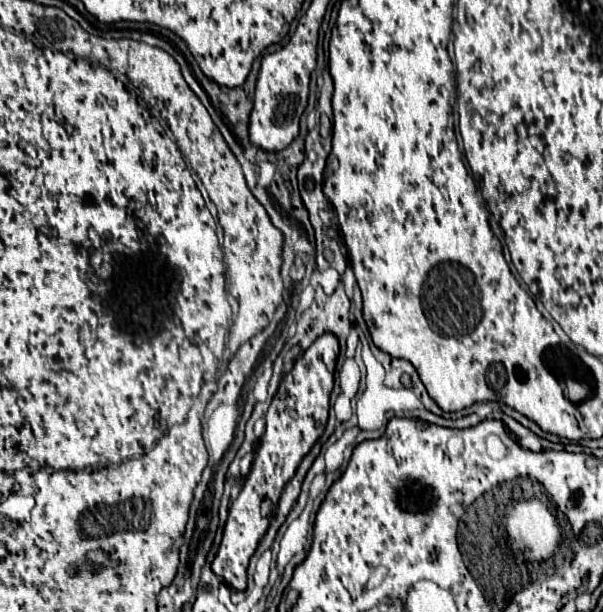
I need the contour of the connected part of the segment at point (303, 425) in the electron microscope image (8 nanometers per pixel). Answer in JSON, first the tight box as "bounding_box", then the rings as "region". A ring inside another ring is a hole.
{"bounding_box":[211,334,339,590],"region":[[[333,334],[319,336],[295,362],[293,370],[285,374],[277,394],[271,400],[271,406],[265,414],[265,432],[259,440],[251,472],[247,474],[239,496],[231,504],[219,550],[211,562],[211,570],[235,590],[245,590],[247,586],[247,564],[259,540],[267,532],[269,514],[275,508],[279,490],[293,478],[303,456],[311,450],[311,446],[325,430],[337,352],[339,342]]]}

